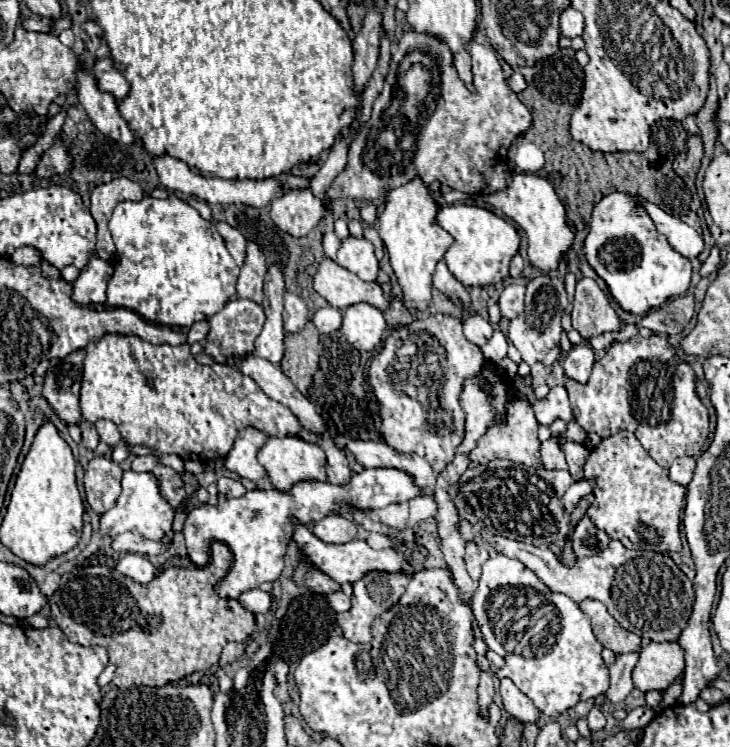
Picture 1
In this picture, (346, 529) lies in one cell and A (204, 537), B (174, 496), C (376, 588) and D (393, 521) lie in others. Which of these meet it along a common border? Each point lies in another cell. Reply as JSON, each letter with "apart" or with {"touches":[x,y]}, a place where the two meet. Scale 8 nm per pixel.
{"A":{"touches":[327,515]},"B":"apart","C":"apart","D":"apart"}

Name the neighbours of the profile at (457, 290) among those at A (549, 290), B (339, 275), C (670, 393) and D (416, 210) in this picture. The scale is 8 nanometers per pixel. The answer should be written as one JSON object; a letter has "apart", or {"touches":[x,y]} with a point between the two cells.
{"A":"apart","B":"apart","C":"apart","D":{"touches":[433,271]}}

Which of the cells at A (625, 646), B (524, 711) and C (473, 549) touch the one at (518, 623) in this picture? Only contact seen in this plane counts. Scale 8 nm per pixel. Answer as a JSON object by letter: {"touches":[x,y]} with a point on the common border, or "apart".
{"A":{"touches":[590,625]},"B":{"touches":[524,694]},"C":{"touches":[482,568]}}

